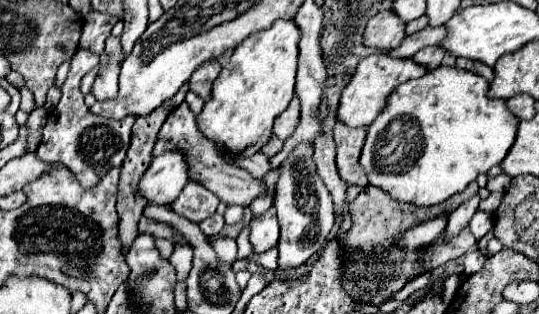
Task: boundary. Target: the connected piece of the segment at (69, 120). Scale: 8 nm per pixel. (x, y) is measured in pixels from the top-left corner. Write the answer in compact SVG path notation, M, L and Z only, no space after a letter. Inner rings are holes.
M77 51L71 59L71 69L67 81L61 89L59 103L49 111L47 123L43 127L43 139L37 149L37 155L43 161L61 161L73 173L77 169L77 179L83 187L93 187L111 167L119 167L127 155L127 143L131 137L131 127L135 123L135 115L127 115L123 119L107 119L93 115L85 105L84 94L80 91L82 78L99 65L99 55L91 55L89 51Z

